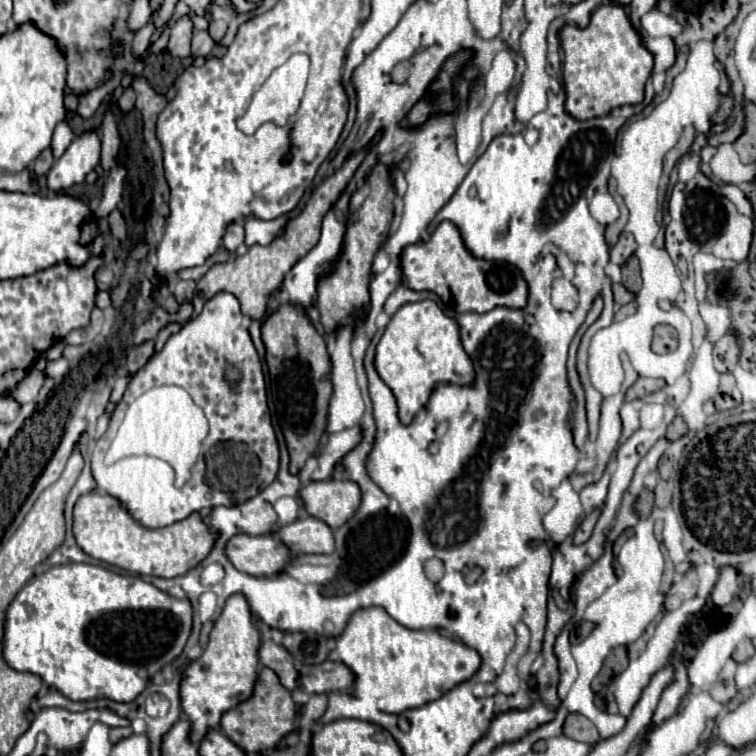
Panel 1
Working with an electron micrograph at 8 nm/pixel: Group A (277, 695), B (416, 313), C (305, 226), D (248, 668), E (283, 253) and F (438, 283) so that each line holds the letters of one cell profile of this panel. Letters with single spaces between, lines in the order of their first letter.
A
B
C E
D
F

